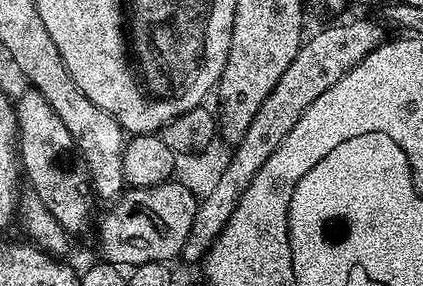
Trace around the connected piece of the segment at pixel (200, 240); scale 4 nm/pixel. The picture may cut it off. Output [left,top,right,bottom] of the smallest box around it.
[180,19,386,262]

